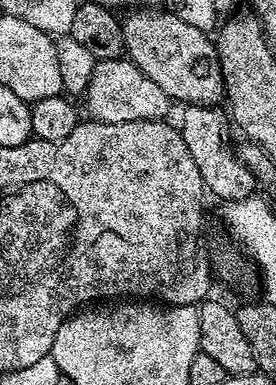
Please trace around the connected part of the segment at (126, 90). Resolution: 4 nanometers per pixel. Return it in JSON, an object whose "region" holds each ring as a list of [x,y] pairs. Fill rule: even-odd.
{"region":[[[97,61],[94,75],[90,75],[88,89],[82,94],[88,104],[87,116],[104,124],[127,123],[130,120],[161,120],[167,118],[170,98],[150,75],[146,75],[133,61]]]}

